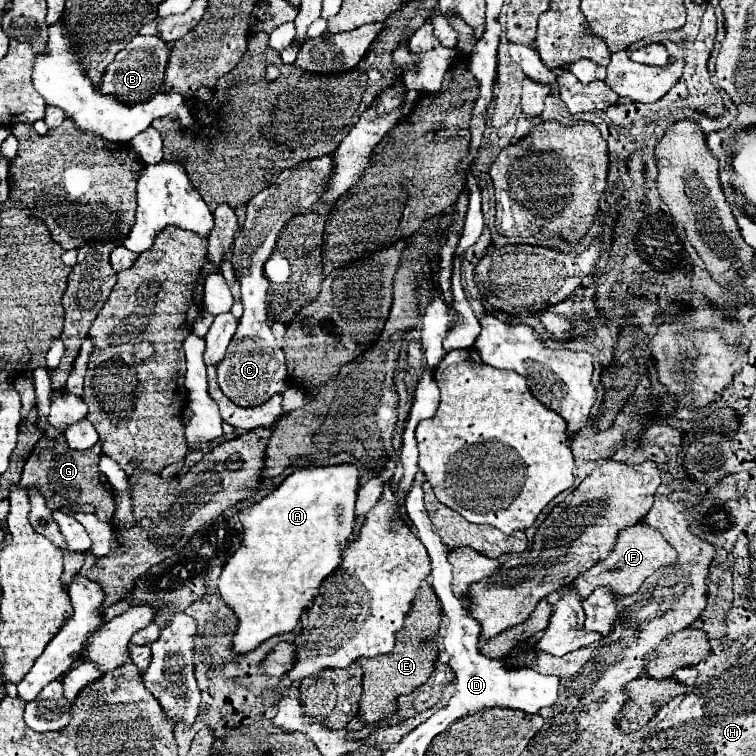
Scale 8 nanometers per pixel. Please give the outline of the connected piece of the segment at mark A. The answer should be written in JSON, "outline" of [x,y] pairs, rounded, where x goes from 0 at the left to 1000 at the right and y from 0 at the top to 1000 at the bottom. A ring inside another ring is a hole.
{"outline":[[[444,615],[444,618],[407,618],[386,626],[360,655],[339,668],[315,679],[320,684],[320,724],[304,737],[291,766],[288,784],[294,795],[315,816],[315,829],[307,843],[307,861],[323,866],[336,861],[344,851],[365,840],[378,840],[389,835],[397,813],[410,803],[413,792],[421,787],[423,771],[439,758],[452,739],[452,729],[466,716],[468,702],[468,665],[474,652],[474,620],[471,615]]]}

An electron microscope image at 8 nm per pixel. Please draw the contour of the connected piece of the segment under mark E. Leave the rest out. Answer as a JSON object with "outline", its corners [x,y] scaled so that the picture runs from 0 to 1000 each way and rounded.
{"outline":[[[561,771],[561,776],[556,776],[556,787],[550,787],[550,798],[545,798],[540,819],[534,819],[534,829],[524,837],[524,856],[513,866],[505,869],[500,866],[497,872],[476,872],[481,898],[474,948],[479,951],[481,959],[497,956],[511,946],[519,946],[524,940],[526,919],[545,917],[566,898],[574,882],[574,872],[579,866],[579,827],[582,827],[582,795],[569,771]]]}

